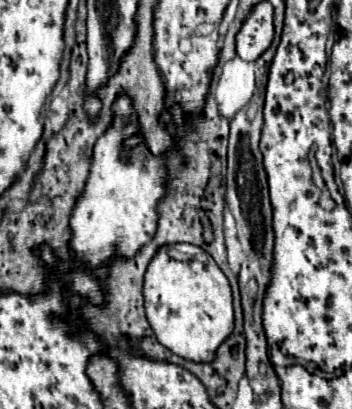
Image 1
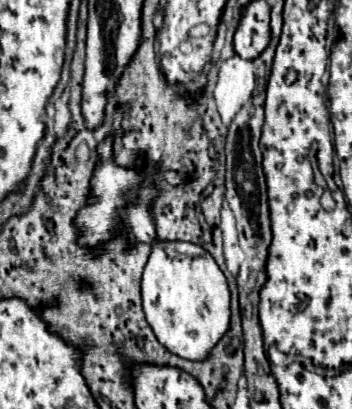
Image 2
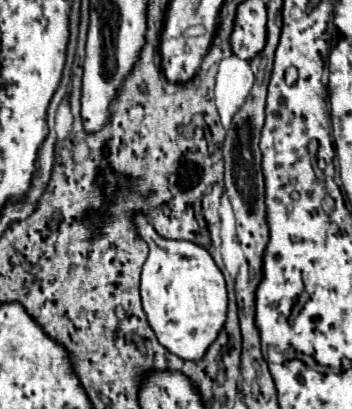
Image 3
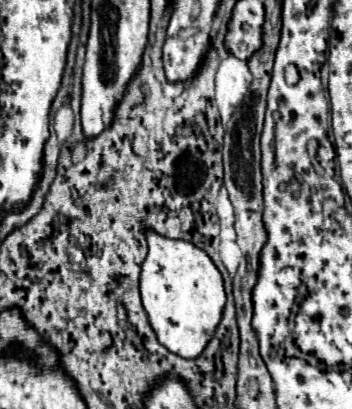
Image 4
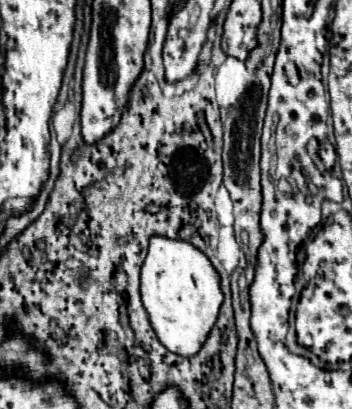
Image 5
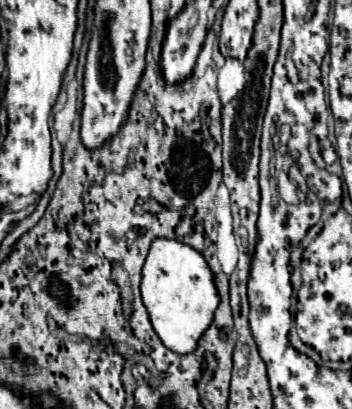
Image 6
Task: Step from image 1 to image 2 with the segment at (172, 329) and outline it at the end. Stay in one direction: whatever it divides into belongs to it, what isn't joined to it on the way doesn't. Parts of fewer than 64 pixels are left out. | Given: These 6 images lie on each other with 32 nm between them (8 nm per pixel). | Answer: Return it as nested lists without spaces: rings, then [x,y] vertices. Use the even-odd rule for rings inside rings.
[[[152,242],[152,254],[142,276],[142,300],[158,342],[186,360],[206,360],[230,330],[230,288],[214,258],[190,242]]]

